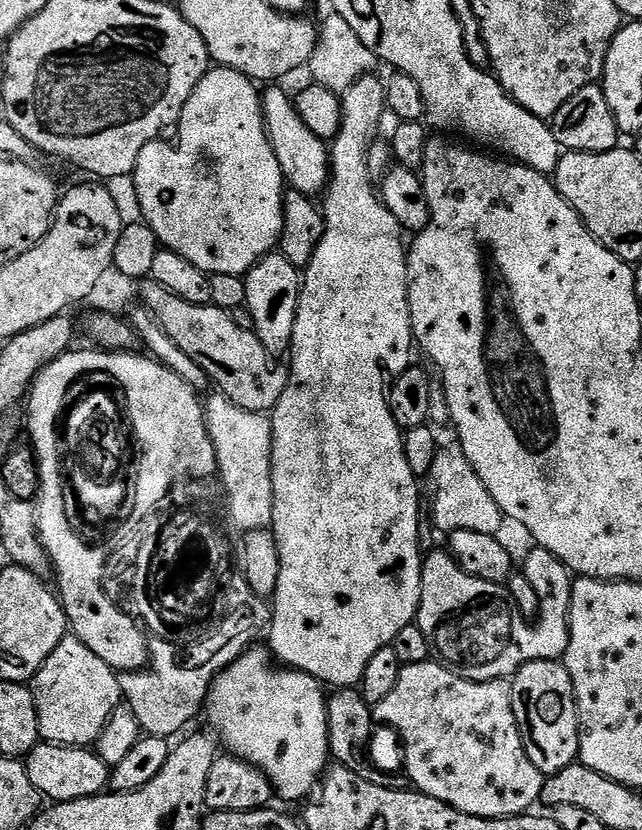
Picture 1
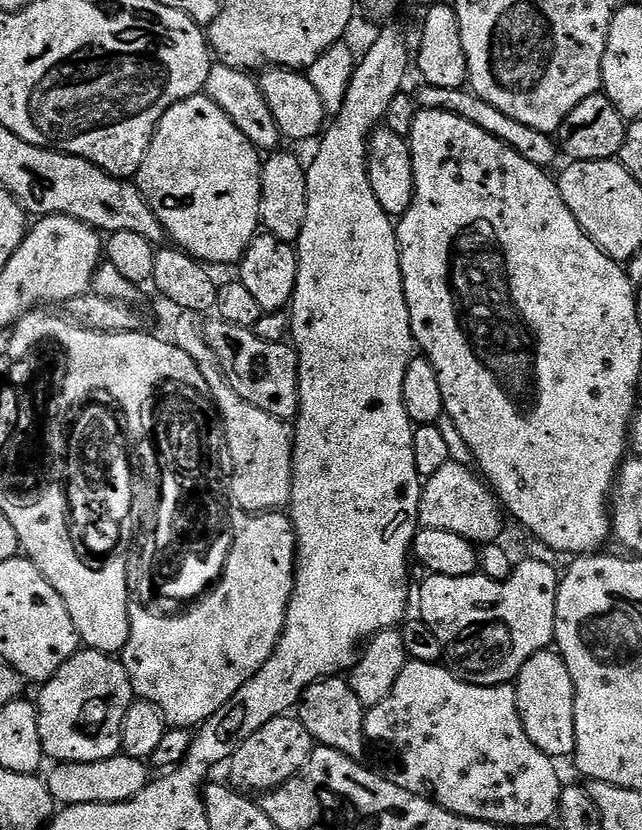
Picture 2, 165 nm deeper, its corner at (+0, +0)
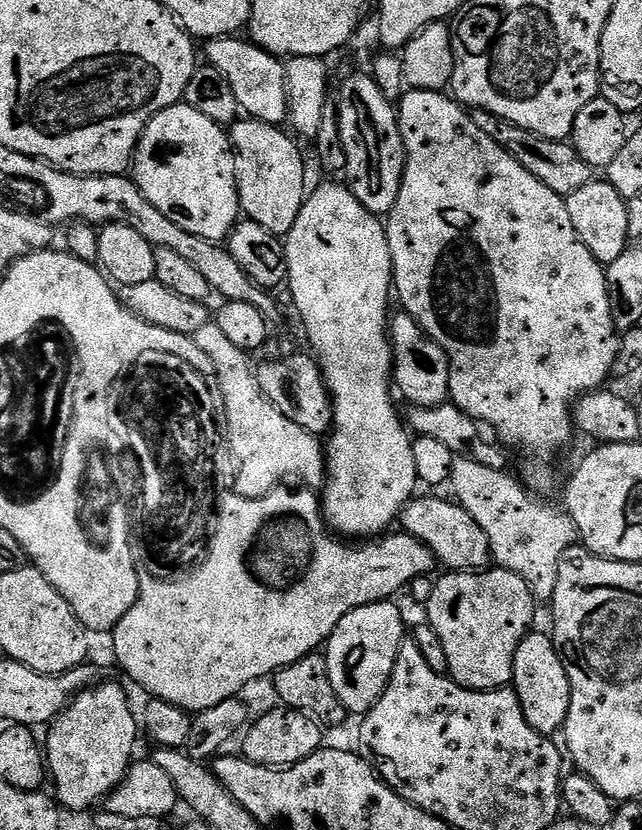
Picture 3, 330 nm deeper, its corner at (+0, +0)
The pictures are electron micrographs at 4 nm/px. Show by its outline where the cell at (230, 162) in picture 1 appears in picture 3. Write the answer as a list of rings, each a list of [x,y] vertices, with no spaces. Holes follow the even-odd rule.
[[[187,102],[162,110],[148,123],[136,144],[136,151],[132,153],[130,176],[144,197],[155,208],[162,210],[170,222],[182,226],[182,230],[190,234],[198,234],[198,238],[223,241],[241,219],[240,195],[236,185],[236,157],[229,133],[221,125],[206,118],[206,114],[198,114],[198,110],[194,110]]]

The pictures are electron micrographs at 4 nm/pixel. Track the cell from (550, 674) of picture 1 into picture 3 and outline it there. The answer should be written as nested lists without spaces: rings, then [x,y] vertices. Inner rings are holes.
[[[529,631],[514,654],[511,687],[522,706],[522,714],[526,714],[526,722],[543,736],[551,737],[563,729],[570,710],[570,678],[566,678],[566,666],[562,666],[551,635],[547,631],[536,631]]]

